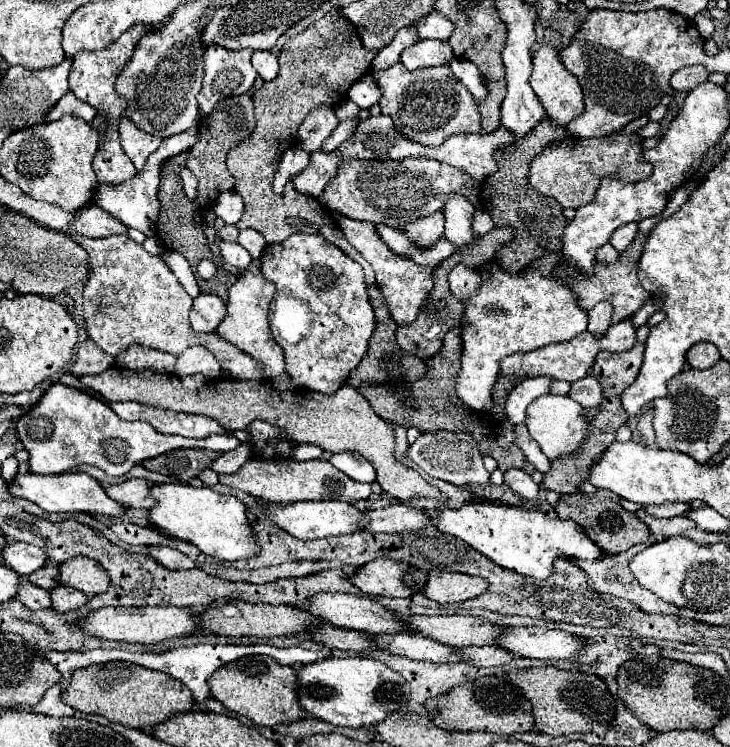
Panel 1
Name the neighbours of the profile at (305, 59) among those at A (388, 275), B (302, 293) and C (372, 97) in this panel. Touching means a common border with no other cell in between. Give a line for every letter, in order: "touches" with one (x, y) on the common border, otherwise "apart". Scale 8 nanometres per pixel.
A: touches (355, 248)
B: touches (328, 242)
C: touches (354, 82)

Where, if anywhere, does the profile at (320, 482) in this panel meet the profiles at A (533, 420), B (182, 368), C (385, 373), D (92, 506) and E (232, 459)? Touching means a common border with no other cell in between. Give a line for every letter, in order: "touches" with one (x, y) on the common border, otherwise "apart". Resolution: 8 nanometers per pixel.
A: apart
B: apart
C: apart
D: apart
E: touches (234, 471)

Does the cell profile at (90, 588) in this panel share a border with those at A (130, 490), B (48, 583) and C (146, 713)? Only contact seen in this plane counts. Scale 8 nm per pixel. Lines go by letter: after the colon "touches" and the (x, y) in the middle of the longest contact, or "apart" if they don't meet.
A: apart
B: touches (59, 575)
C: apart

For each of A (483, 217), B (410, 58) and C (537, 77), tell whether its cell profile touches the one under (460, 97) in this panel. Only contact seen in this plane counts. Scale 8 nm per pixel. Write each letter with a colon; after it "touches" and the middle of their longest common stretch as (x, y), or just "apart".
A: apart
B: touches (421, 67)
C: apart

